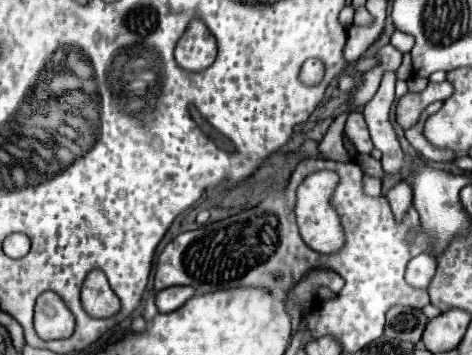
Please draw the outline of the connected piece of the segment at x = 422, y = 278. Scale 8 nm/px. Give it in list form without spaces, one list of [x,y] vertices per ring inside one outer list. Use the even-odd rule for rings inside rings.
[[[420,253],[410,259],[406,267],[406,281],[414,287],[426,289],[428,281],[434,277],[436,271],[436,259],[432,253]]]

